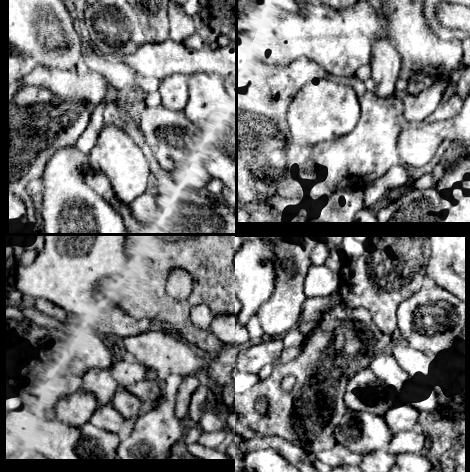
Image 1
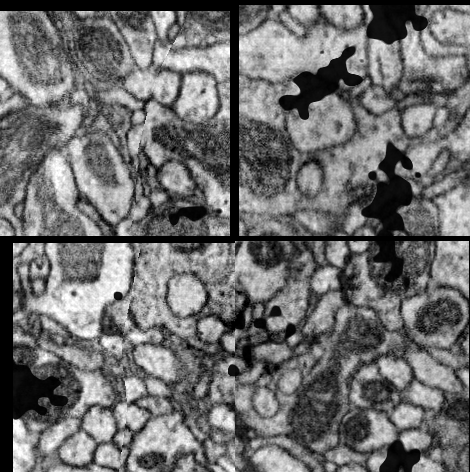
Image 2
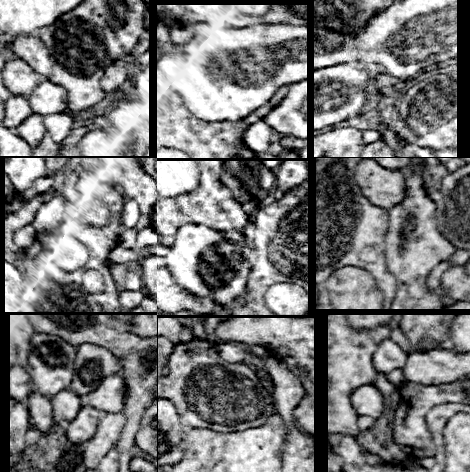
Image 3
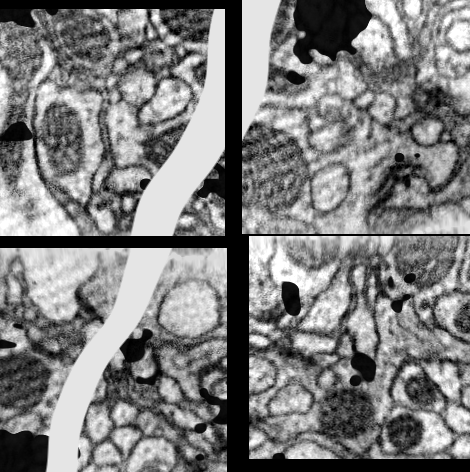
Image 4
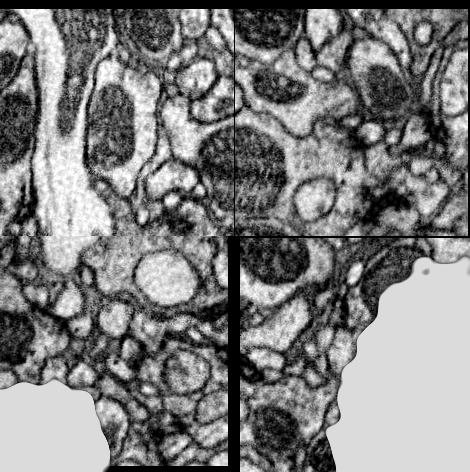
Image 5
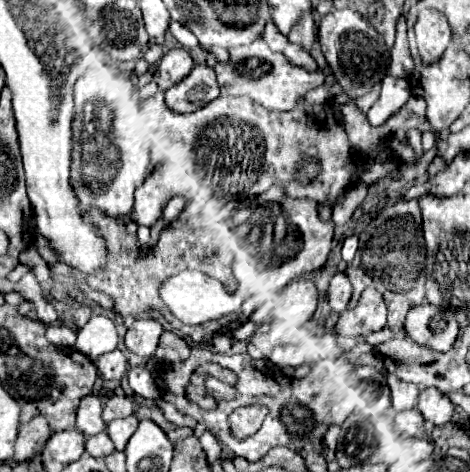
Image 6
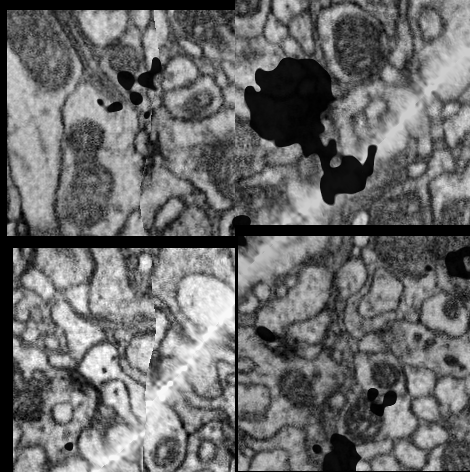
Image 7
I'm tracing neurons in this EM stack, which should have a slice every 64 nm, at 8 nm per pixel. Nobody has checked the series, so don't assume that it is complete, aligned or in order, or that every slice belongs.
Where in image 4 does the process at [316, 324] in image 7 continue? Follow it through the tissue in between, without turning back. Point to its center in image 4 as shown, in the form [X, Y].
[304, 345]

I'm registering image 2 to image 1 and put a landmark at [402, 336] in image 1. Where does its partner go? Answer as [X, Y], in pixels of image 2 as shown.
[406, 334]

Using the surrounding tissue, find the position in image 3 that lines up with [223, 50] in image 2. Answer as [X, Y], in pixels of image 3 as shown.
[427, 211]

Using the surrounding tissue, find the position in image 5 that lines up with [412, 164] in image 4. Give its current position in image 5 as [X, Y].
[402, 194]

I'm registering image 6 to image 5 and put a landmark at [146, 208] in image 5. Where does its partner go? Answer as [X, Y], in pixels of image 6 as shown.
[147, 218]

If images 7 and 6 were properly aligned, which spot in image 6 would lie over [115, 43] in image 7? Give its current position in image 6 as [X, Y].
[112, 10]

